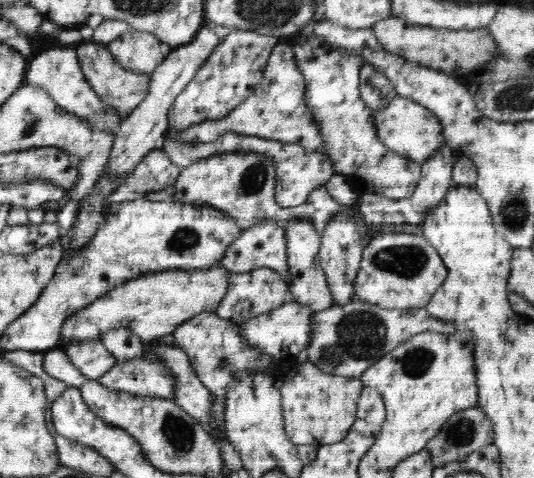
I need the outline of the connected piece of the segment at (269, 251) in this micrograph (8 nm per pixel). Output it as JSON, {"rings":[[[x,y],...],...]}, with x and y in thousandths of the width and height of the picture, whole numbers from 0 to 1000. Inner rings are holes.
{"rings":[[[481,464],[466,477],[451,479],[444,498],[429,510],[414,559],[425,563],[431,571],[457,571],[485,561],[506,561],[517,565],[534,588],[536,598],[545,590],[545,571],[541,571],[541,550],[537,550],[537,500],[534,500],[534,479],[513,464]]]}

